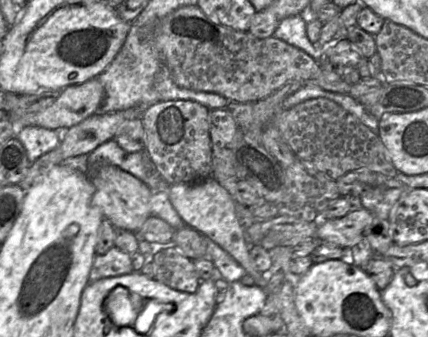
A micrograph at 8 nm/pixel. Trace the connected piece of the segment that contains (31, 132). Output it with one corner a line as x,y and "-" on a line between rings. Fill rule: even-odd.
23,126
17,136
24,146
27,158
32,164
42,155
55,149
62,132
37,126

